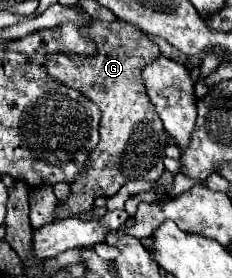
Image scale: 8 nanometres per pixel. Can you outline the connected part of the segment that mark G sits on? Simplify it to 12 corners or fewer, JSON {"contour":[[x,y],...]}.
{"contour":[[94,20],[92,60],[48,74],[96,102],[100,142],[58,220],[128,180],[164,174],[168,134],[142,80],[160,48],[134,24]]}

